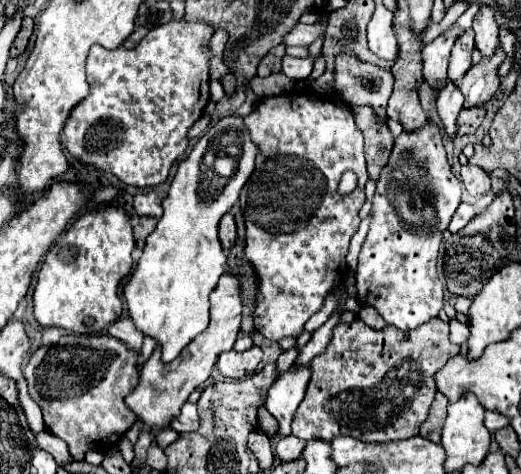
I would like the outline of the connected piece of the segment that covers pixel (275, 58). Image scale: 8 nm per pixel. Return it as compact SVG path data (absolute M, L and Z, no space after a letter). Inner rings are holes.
M277 45L277 47L273 47L273 51L269 51L263 59L261 59L261 63L259 63L259 77L269 77L271 73L277 73L277 71L281 71L281 59L283 59L283 55L285 55L285 47L283 45Z

